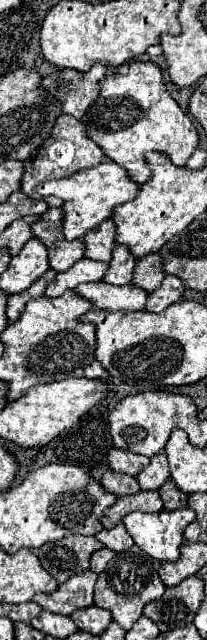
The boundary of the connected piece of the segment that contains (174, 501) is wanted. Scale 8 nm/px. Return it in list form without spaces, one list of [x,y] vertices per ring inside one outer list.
[[[166,480],[162,484],[162,490],[158,490],[164,500],[164,510],[180,510],[188,506],[188,494],[176,488],[174,480]]]

